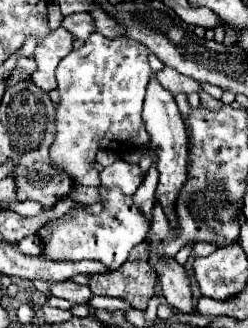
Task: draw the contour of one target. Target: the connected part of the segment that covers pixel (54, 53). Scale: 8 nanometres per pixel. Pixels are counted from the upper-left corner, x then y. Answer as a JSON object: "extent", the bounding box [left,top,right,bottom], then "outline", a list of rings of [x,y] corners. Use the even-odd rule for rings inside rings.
{"extent":[32,29,74,89],"outline":[[[56,29],[52,33],[48,33],[42,43],[36,45],[34,51],[34,61],[38,65],[38,69],[32,73],[32,81],[44,89],[56,89],[56,79],[54,79],[54,71],[58,67],[58,63],[72,51],[72,41],[74,37],[66,31],[66,29]]]}

